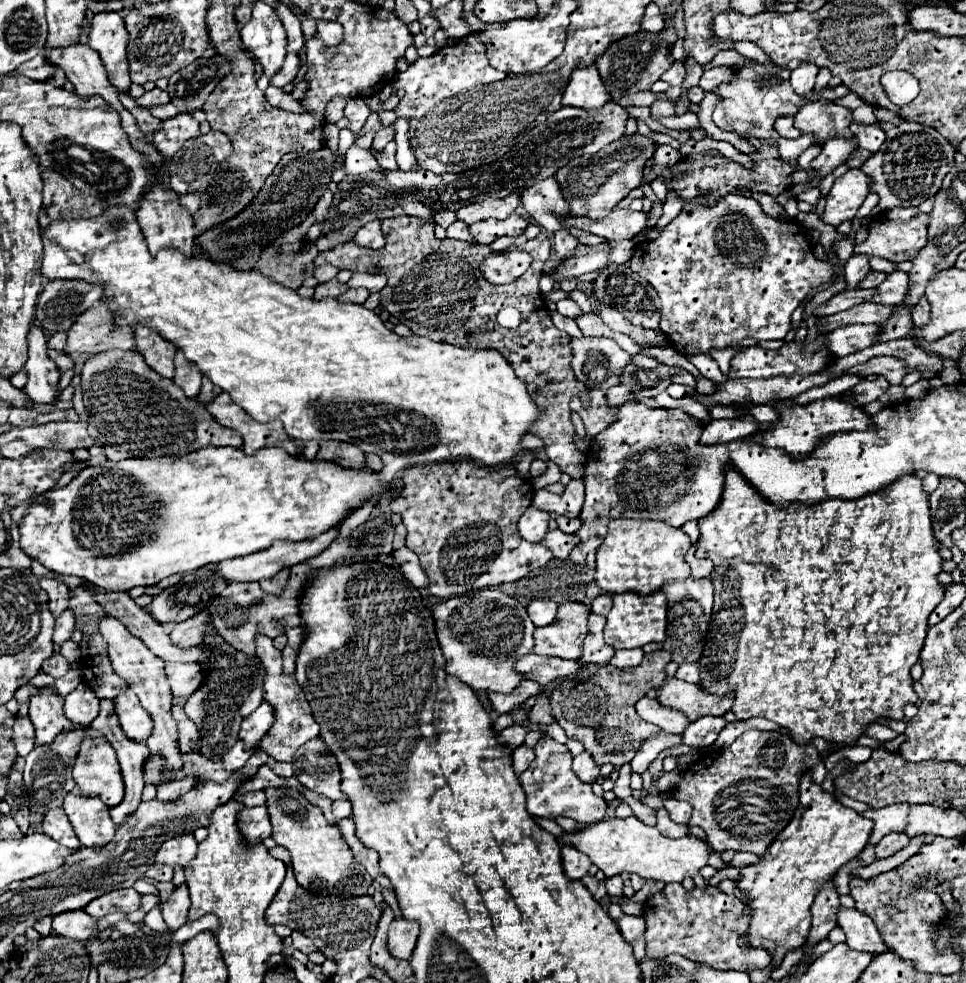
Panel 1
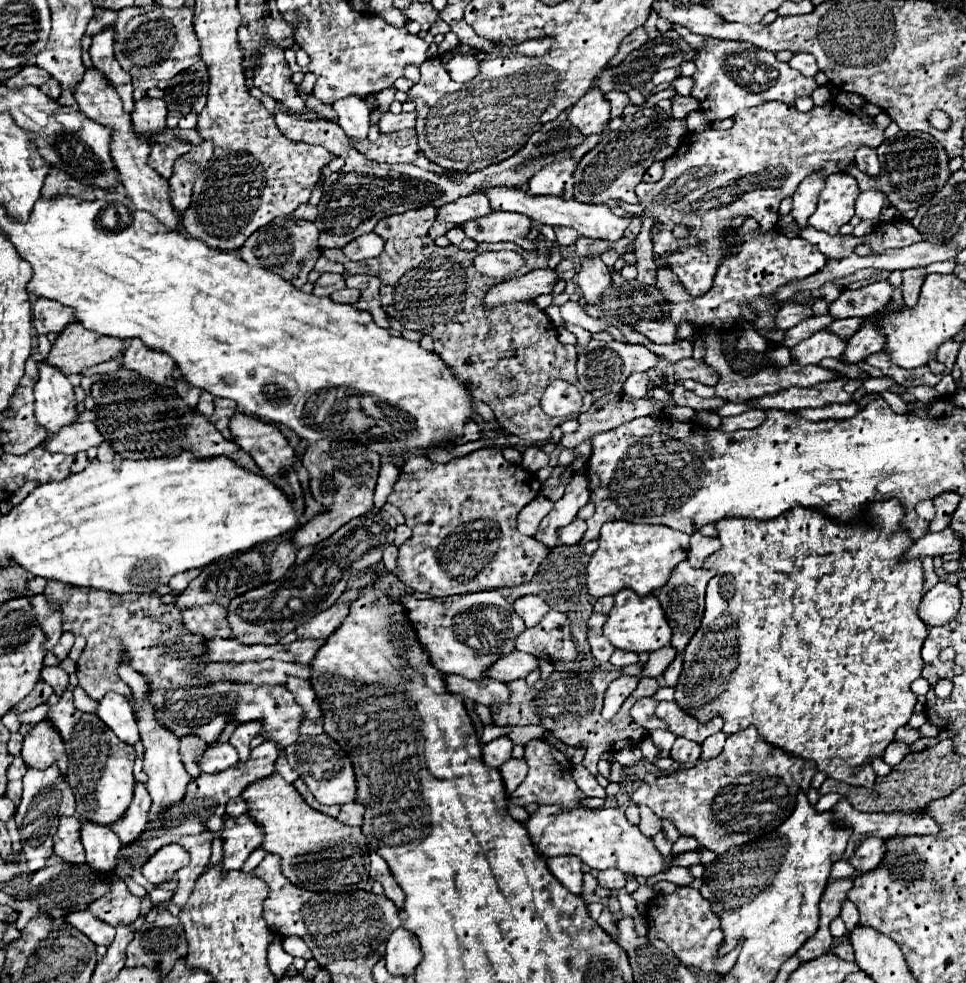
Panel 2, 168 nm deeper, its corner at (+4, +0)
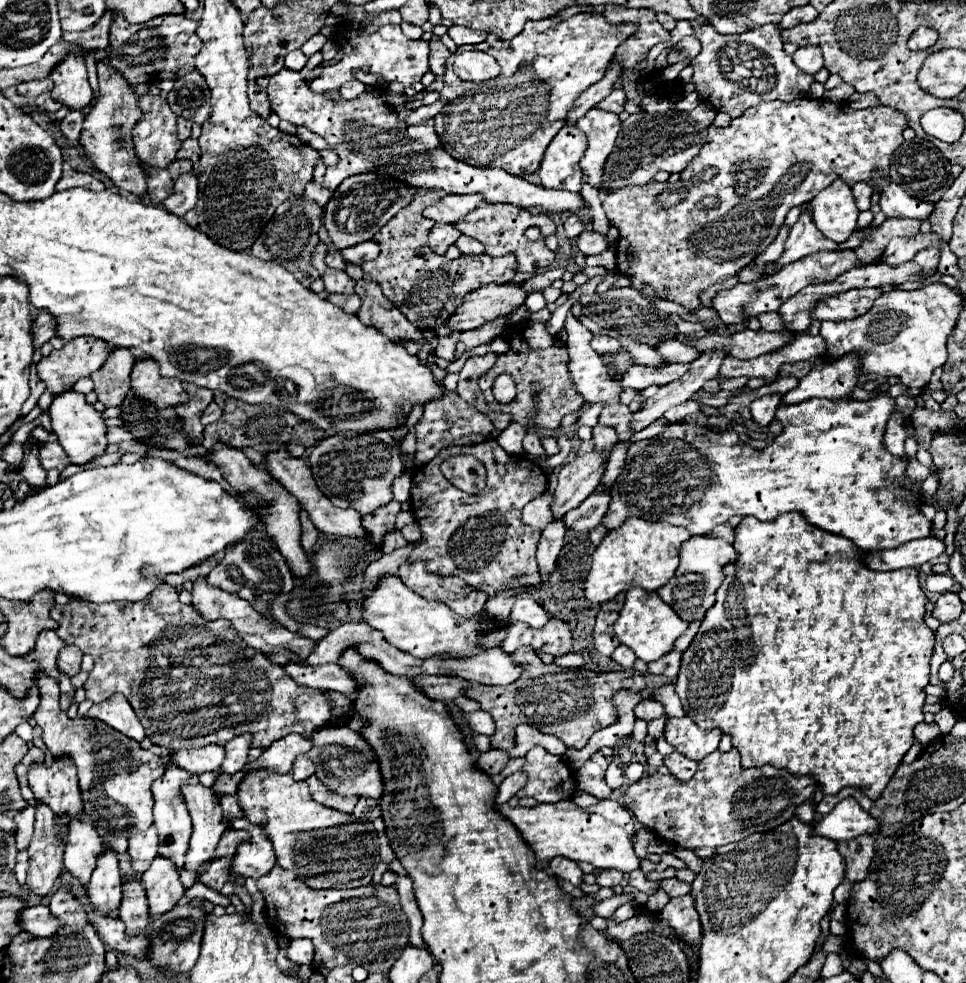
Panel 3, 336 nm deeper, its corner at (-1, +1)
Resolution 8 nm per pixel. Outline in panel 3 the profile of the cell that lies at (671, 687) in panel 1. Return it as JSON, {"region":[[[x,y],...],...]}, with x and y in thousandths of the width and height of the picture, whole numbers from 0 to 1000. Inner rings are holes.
{"region":[[[712,728],[708,730],[692,730],[689,753],[700,761],[700,765],[712,769],[714,773],[725,775],[729,769],[743,763],[747,745],[741,743],[725,743]]]}

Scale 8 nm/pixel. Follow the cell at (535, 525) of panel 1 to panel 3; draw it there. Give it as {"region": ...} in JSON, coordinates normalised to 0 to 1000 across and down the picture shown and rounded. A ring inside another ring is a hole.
{"region":[[[563,501],[561,505],[557,505],[557,507],[553,507],[551,511],[547,511],[547,513],[542,515],[542,521],[540,521],[542,533],[547,533],[547,535],[551,535],[551,537],[563,539],[563,537],[571,531],[569,511],[571,511],[571,503],[567,503],[567,501]]]}

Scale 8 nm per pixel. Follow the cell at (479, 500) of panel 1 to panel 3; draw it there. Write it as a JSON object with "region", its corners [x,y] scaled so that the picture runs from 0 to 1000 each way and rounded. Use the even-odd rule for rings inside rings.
{"region":[[[503,448],[497,452],[487,452],[487,454],[464,454],[460,458],[453,460],[453,464],[449,464],[449,468],[445,468],[441,474],[431,476],[429,484],[427,484],[427,521],[431,531],[437,537],[437,551],[429,557],[424,570],[439,570],[445,582],[451,582],[455,586],[474,586],[478,588],[482,594],[487,594],[493,600],[503,602],[505,606],[509,602],[513,602],[513,598],[518,598],[518,594],[526,594],[526,590],[530,590],[530,586],[534,586],[534,582],[542,582],[542,594],[553,596],[559,590],[557,578],[555,578],[555,555],[559,549],[559,543],[553,543],[551,539],[540,541],[540,517],[553,509],[555,505],[565,501],[567,488],[563,478],[557,472],[549,472],[545,468],[534,468],[524,462],[513,448]],[[474,462],[489,462],[493,464],[505,480],[505,494],[497,501],[497,503],[482,503],[478,498],[472,498],[455,480],[455,472],[460,468],[460,464],[474,464]]]}

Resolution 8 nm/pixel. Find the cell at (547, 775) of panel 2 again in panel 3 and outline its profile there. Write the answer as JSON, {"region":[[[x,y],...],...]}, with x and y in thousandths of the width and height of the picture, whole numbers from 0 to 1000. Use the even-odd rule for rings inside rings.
{"region":[[[555,759],[545,769],[542,785],[547,798],[536,806],[536,810],[551,810],[557,816],[580,816],[588,814],[594,806],[594,791],[590,781],[580,769],[567,767],[563,761]]]}

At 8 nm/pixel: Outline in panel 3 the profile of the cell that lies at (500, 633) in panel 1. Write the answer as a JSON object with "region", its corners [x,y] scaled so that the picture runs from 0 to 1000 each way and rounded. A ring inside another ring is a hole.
{"region":[[[398,586],[398,590],[393,590],[389,598],[377,608],[375,631],[385,639],[393,641],[406,657],[433,669],[449,665],[484,667],[489,663],[513,659],[526,643],[526,639],[522,639],[522,643],[505,643],[505,647],[497,647],[493,643],[493,635],[497,635],[495,627],[491,627],[489,631],[474,629],[472,623],[468,623],[460,612],[437,608],[435,604],[427,602],[412,586]],[[495,651],[499,653],[497,657],[493,655]]]}

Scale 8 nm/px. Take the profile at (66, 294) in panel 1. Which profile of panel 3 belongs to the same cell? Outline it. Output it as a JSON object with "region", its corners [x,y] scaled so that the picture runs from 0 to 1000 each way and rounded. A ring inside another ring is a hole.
{"region":[[[41,317],[33,330],[33,342],[35,342],[35,354],[41,356],[43,350],[48,350],[58,340],[58,330],[54,330],[54,321],[50,317]]]}

